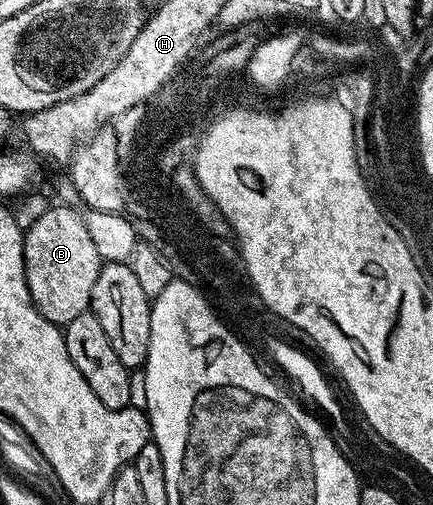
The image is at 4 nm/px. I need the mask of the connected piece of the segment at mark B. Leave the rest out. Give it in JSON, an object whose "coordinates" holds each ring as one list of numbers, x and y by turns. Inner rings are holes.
{"coordinates":[[55,206,48,207,45,214,41,214,41,218,37,218,37,222,33,222,33,226,29,226,23,233,23,257,25,258,25,278,29,286,29,294,33,298,35,308,45,317,49,322,65,326,69,322,73,322,73,318,77,318,77,314,88,311,91,307,91,295,93,294,93,286,99,277,99,270,101,267,101,259,97,252,97,248,93,244,92,238,89,236,89,230,86,229,86,222,84,220,84,213,74,212,71,208,55,208]]}

